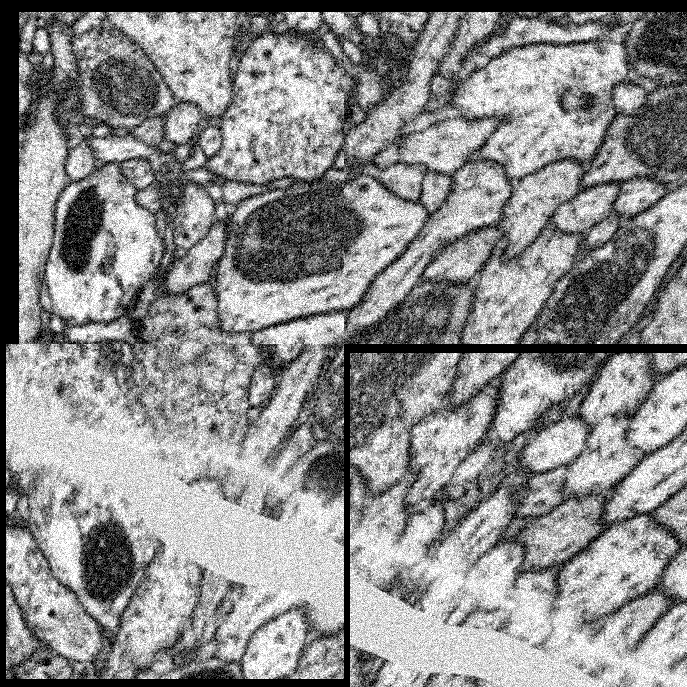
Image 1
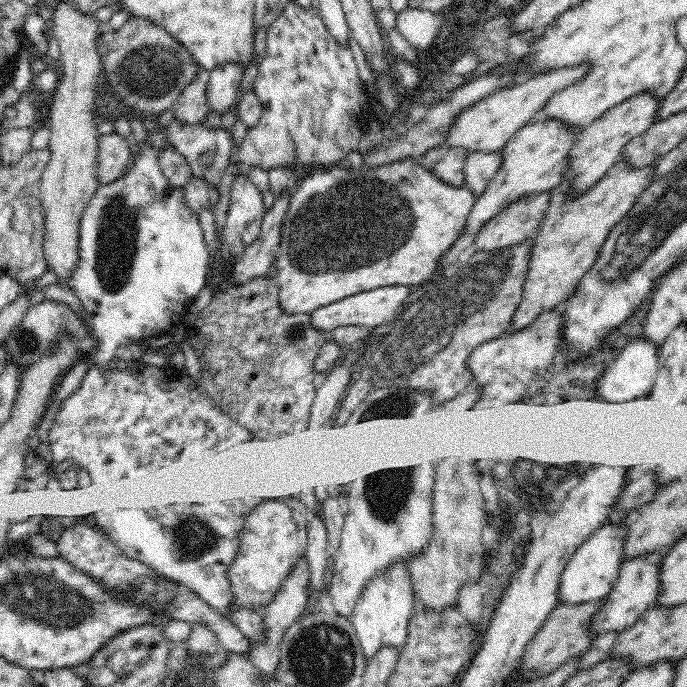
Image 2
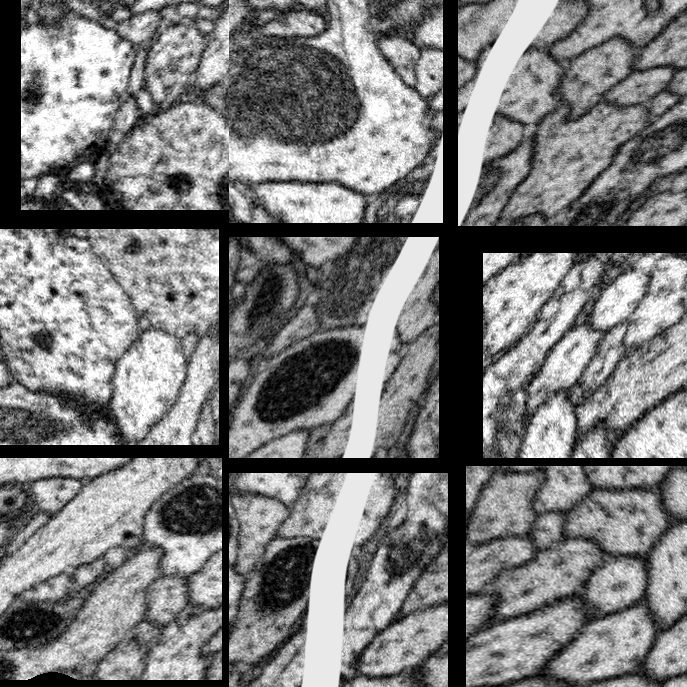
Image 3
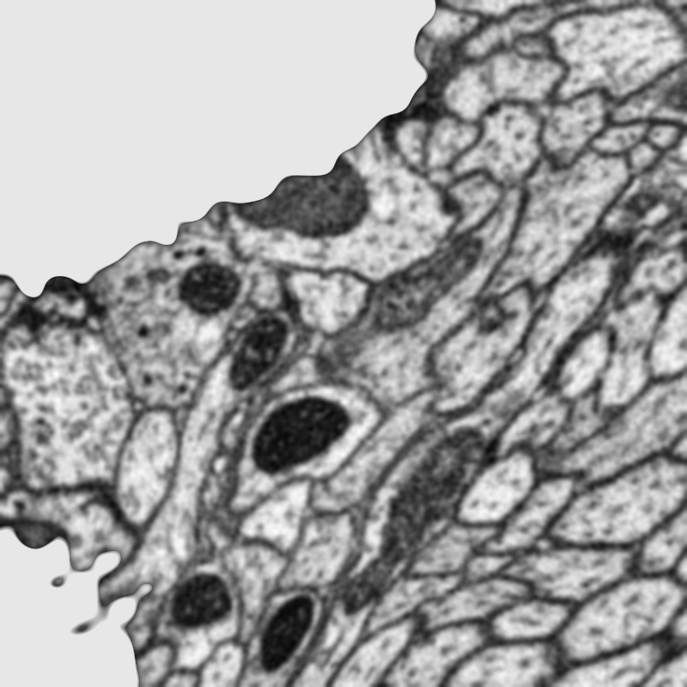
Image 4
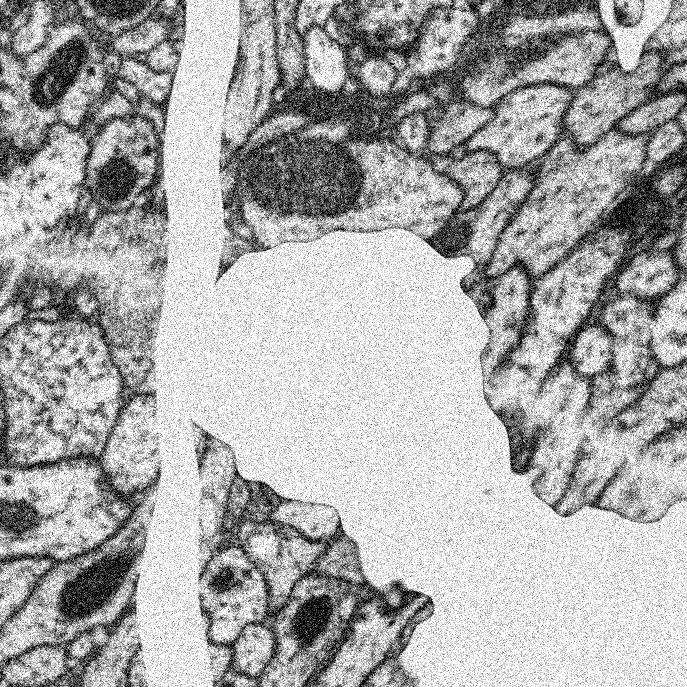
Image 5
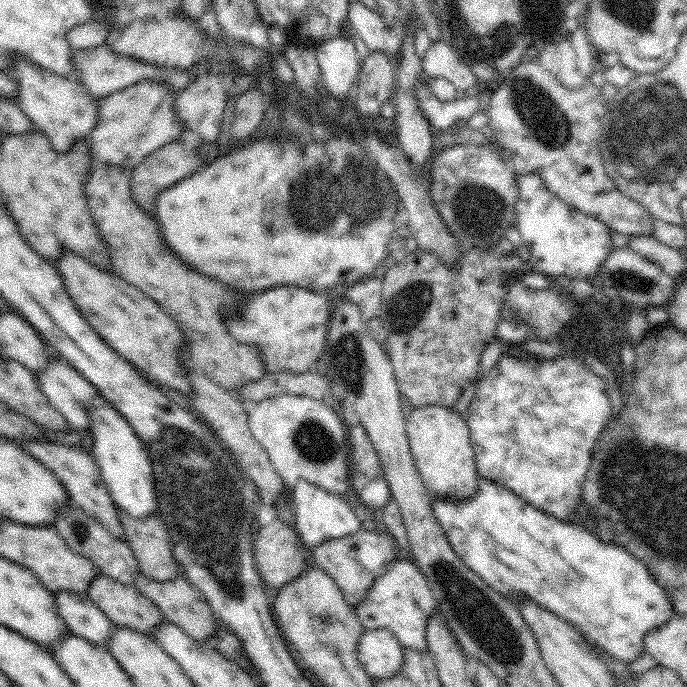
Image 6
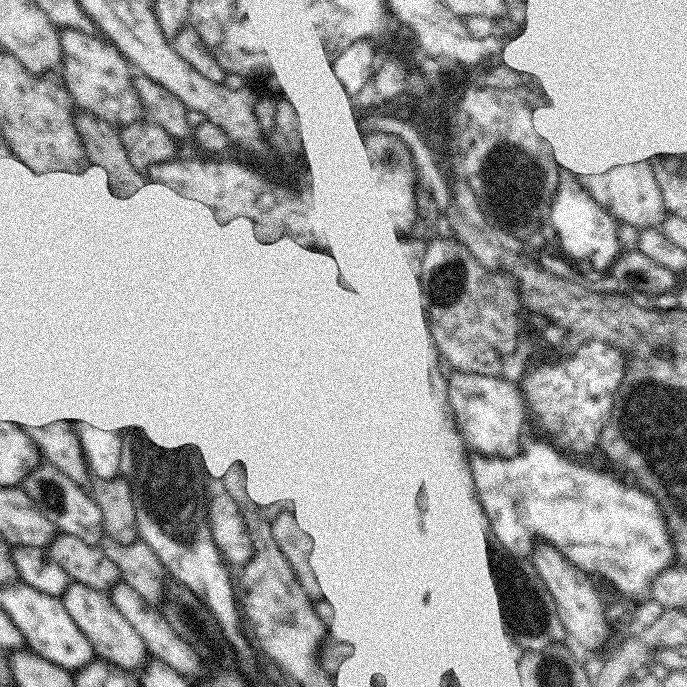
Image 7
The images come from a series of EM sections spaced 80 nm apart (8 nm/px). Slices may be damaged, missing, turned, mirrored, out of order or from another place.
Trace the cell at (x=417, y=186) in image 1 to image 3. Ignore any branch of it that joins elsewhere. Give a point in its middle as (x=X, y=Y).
(x=402, y=54)

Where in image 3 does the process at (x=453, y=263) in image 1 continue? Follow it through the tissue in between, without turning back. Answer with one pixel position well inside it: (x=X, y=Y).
(x=495, y=135)

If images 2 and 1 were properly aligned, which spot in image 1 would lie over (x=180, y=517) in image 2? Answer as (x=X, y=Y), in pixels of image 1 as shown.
(x=100, y=531)

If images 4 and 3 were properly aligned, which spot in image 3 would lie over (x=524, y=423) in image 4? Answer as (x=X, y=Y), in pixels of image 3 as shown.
(x=573, y=347)

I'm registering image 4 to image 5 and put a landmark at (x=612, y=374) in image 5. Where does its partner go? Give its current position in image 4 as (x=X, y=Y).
(x=609, y=386)

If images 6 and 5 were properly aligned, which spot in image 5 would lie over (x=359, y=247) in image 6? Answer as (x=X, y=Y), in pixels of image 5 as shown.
(x=285, y=223)

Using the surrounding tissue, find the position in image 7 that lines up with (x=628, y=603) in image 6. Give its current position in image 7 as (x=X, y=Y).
(x=649, y=546)

